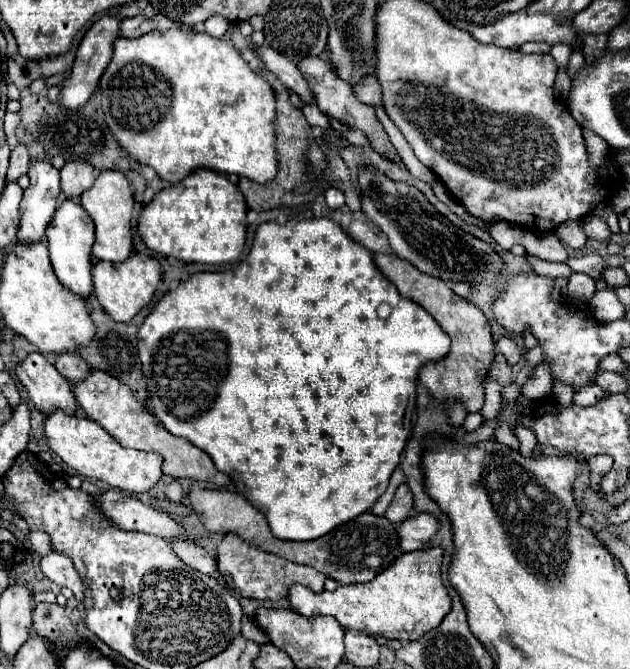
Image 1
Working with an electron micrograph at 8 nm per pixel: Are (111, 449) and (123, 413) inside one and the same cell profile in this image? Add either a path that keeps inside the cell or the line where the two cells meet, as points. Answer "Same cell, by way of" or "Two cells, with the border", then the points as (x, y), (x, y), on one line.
Two cells, with the border (87, 417), (94, 420), (101, 428), (104, 428), (121, 446), (150, 453), (159, 453), (163, 457), (162, 467), (165, 478)

